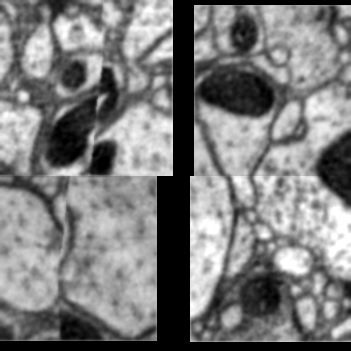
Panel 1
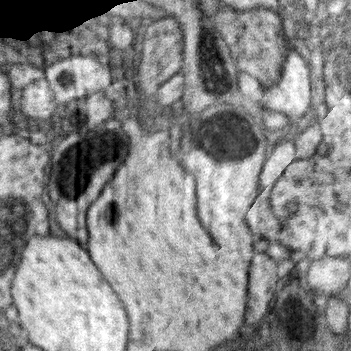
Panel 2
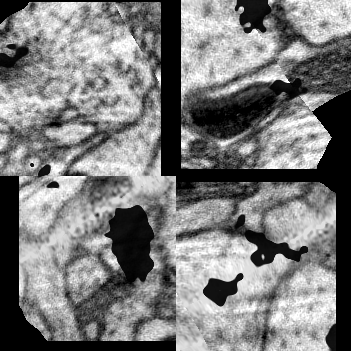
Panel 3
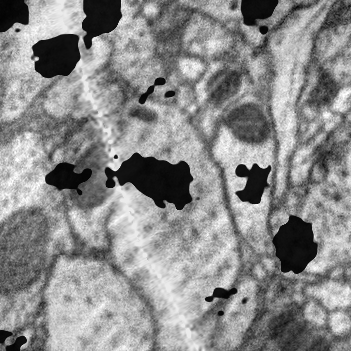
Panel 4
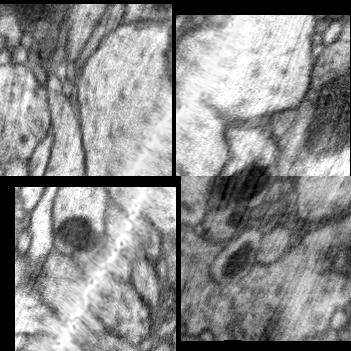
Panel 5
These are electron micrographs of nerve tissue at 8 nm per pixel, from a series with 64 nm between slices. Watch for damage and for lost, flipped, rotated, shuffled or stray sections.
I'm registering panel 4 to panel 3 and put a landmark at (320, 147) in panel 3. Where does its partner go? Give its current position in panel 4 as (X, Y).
(0, 182)

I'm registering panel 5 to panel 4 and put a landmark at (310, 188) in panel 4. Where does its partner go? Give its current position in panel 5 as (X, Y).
(10, 168)

